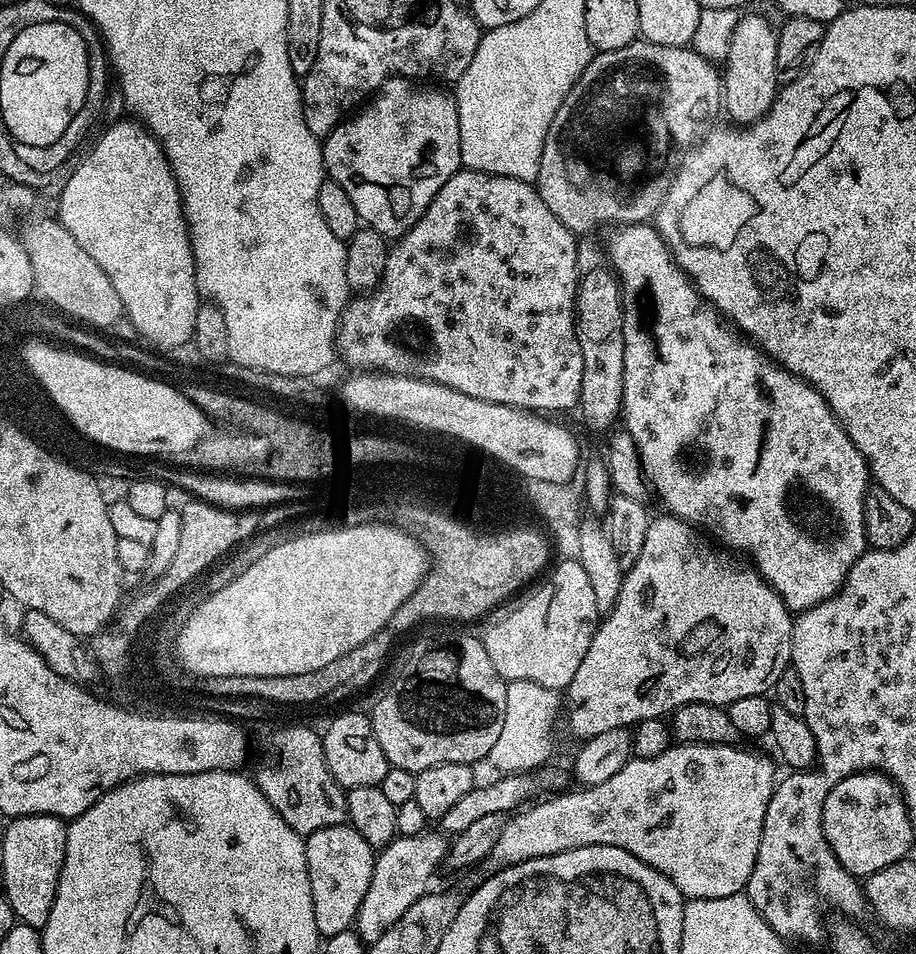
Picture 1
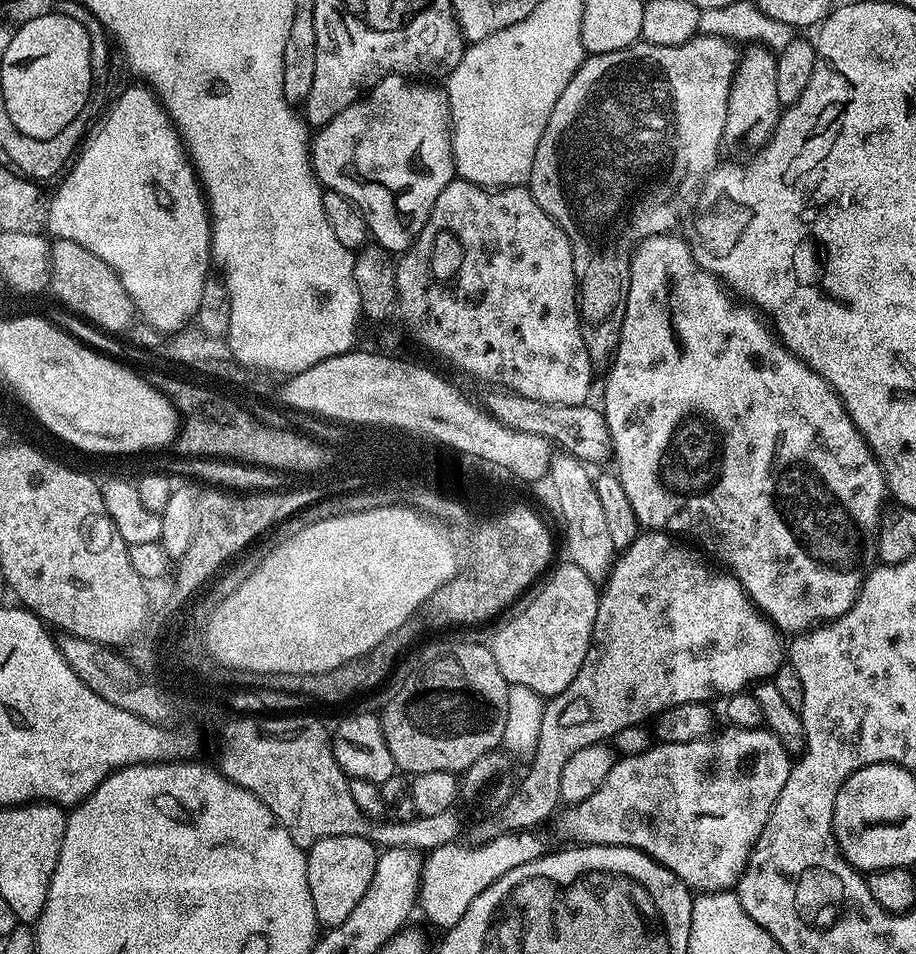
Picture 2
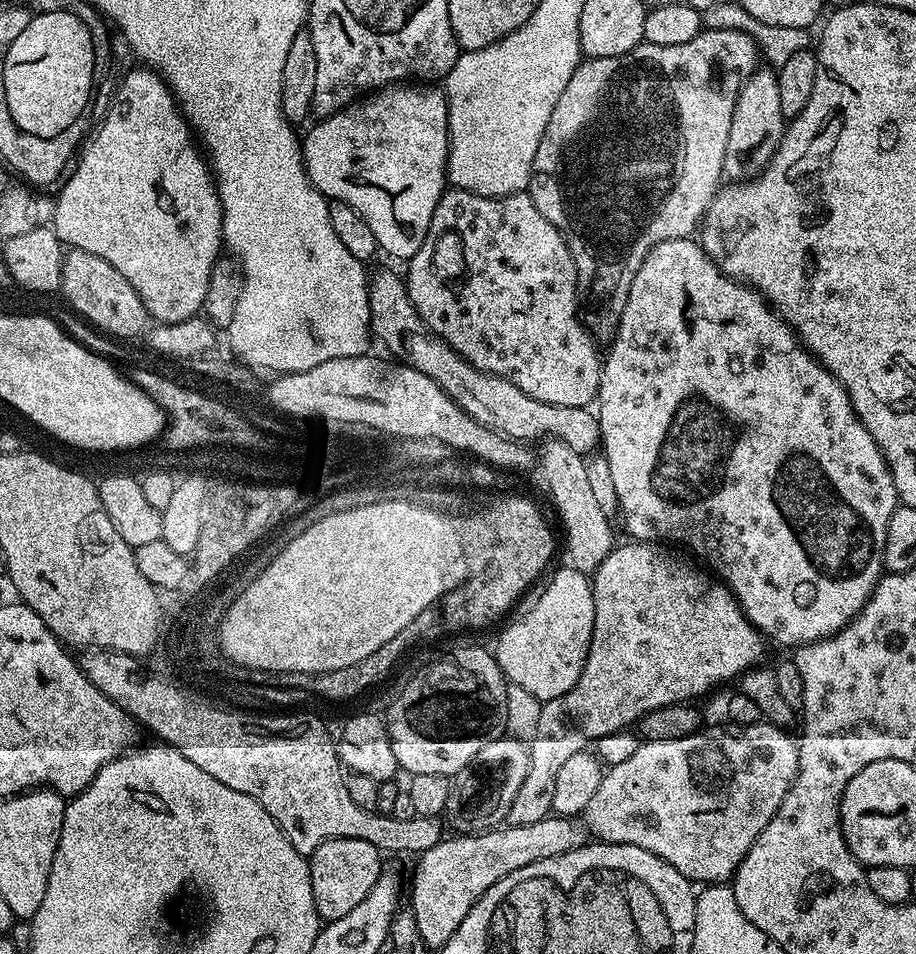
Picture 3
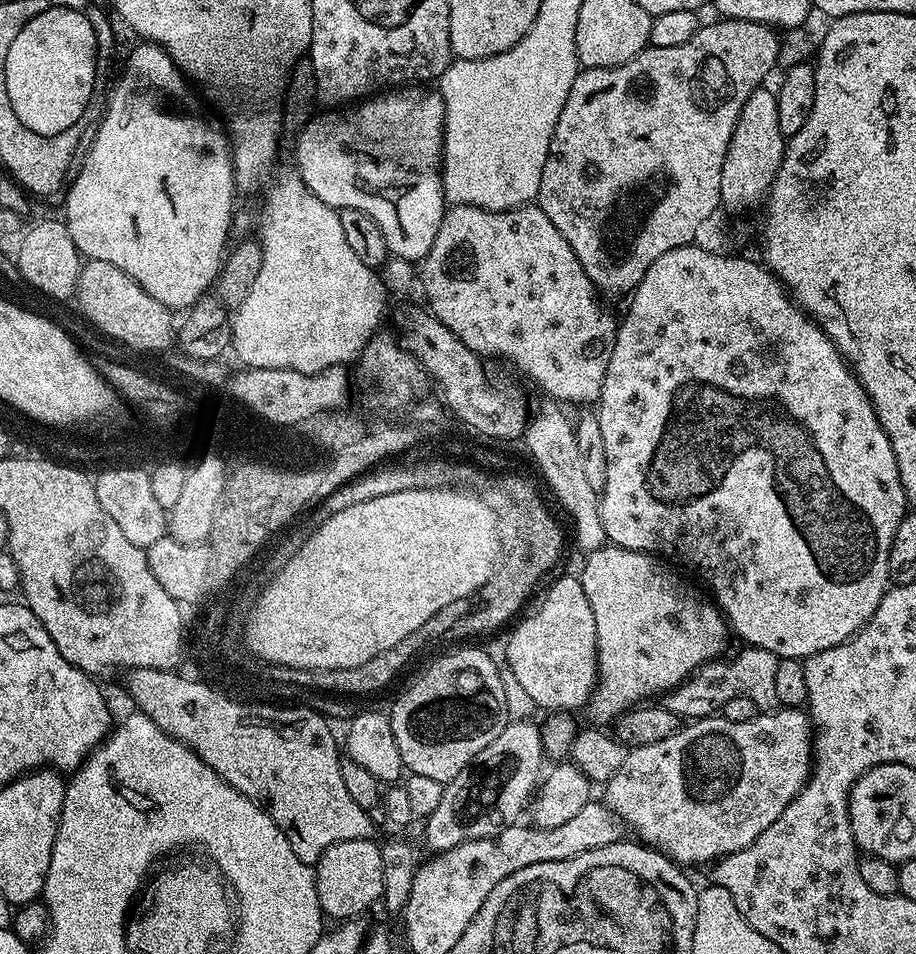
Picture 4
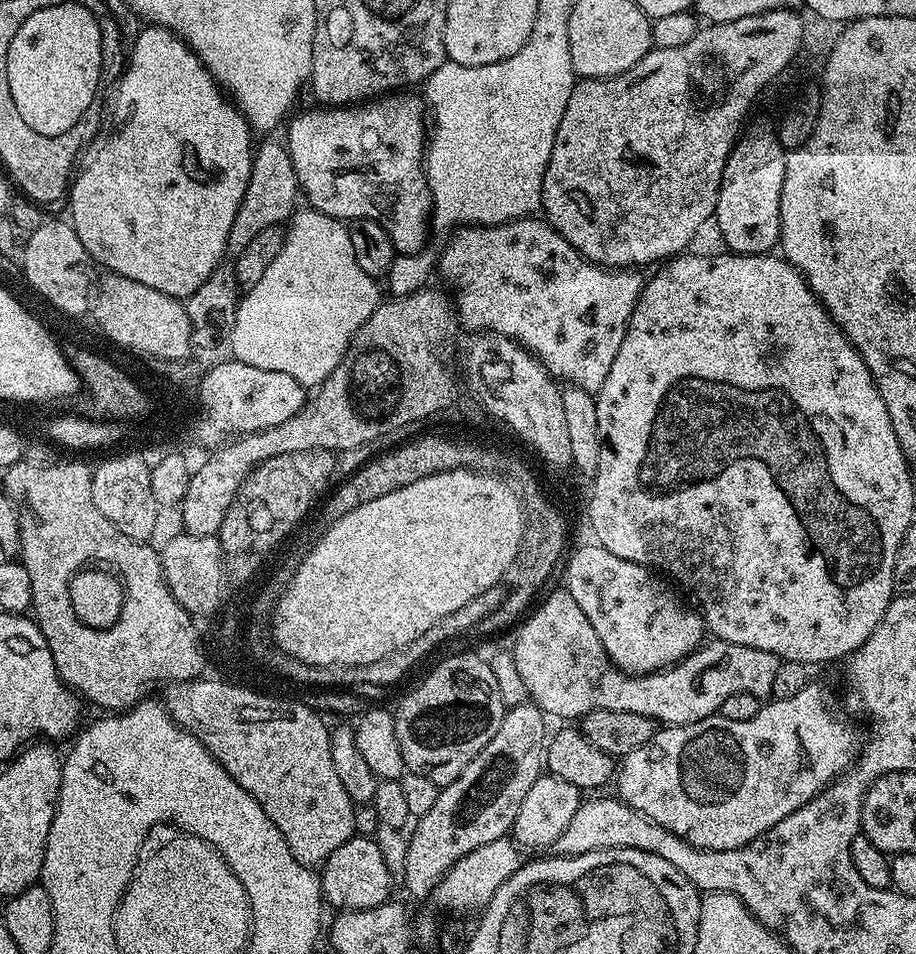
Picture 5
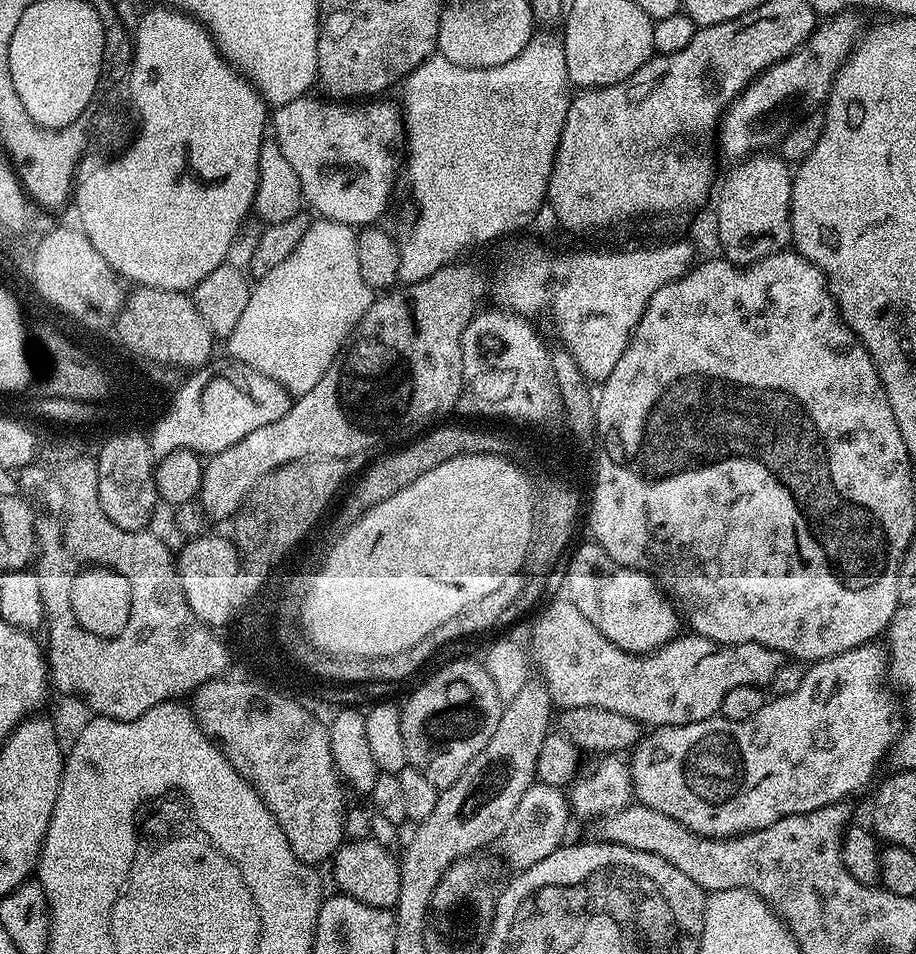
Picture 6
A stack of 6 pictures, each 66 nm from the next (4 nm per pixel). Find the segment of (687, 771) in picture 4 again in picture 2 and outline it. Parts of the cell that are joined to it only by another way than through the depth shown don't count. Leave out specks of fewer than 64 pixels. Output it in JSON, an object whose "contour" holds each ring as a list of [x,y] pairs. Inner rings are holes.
{"contour":[[[729,727],[727,731],[694,742],[657,743],[640,756],[617,759],[606,782],[590,798],[559,813],[561,834],[576,846],[609,844],[644,852],[700,894],[735,889],[752,846],[762,834],[782,786],[786,786],[793,761],[780,739],[763,727]]]}

